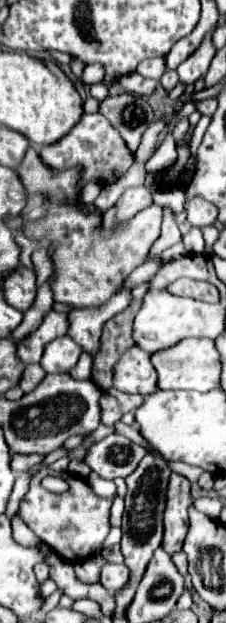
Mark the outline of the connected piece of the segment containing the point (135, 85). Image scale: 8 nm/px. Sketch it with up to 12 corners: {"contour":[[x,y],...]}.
{"contour":[[140,74],[120,78],[118,84],[136,96],[148,96],[158,86],[156,80]]}

